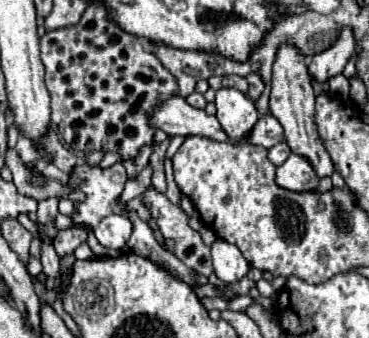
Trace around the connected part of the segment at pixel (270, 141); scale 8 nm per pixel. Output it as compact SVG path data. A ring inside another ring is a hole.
M267 114L257 122L257 128L253 128L253 136L249 136L247 140L249 144L257 144L263 148L271 148L279 142L283 142L283 132L281 132L281 124L277 124L277 120Z

